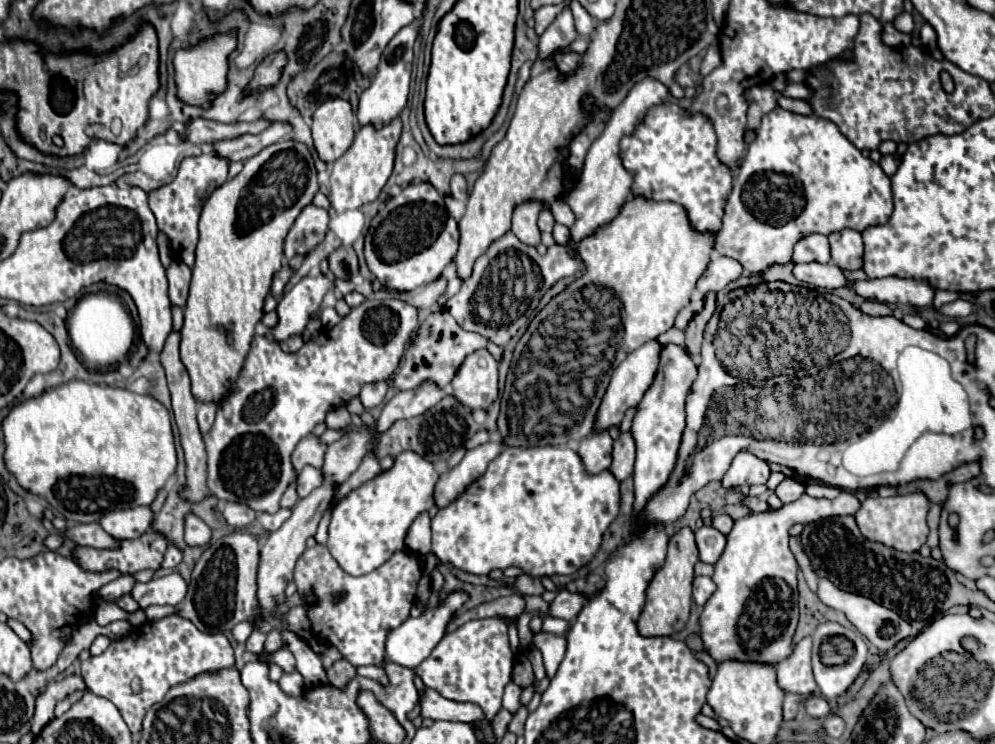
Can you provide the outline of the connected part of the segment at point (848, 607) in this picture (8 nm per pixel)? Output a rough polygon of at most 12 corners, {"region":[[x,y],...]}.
{"region":[[819,579],[819,599],[845,613],[877,649],[891,651],[911,625],[873,599]]}

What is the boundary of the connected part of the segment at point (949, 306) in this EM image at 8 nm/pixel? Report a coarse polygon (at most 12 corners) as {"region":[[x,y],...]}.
{"region":[[957,299],[939,307],[939,313],[951,319],[969,317],[973,303]]}

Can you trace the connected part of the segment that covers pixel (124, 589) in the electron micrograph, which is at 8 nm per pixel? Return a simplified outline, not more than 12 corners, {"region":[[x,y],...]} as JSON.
{"region":[[131,575],[103,585],[95,595],[103,601],[117,601],[133,589]]}

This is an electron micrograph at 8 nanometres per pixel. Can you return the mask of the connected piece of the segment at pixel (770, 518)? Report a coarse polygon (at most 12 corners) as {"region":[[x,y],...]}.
{"region":[[803,493],[735,521],[699,617],[715,663],[777,665],[799,621],[789,529],[855,515]]}

